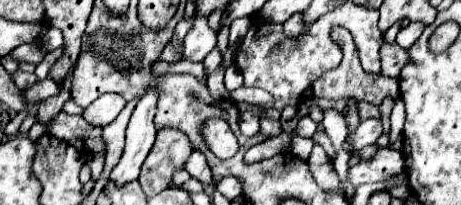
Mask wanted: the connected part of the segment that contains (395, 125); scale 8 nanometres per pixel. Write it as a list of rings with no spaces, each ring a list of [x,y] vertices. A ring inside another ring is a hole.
[[[401,98],[394,100],[392,112],[390,115],[391,131],[389,136],[389,145],[402,135],[405,123],[405,105]]]

